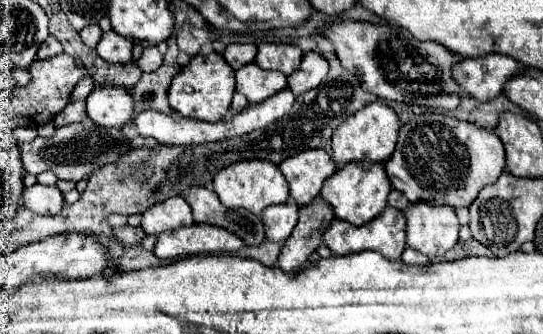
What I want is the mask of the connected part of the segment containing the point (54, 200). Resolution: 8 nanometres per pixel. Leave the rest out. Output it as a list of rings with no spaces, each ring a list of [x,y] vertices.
[[[41,183],[25,187],[23,203],[37,215],[59,215],[65,205],[63,193],[59,191],[57,185],[41,185]]]

